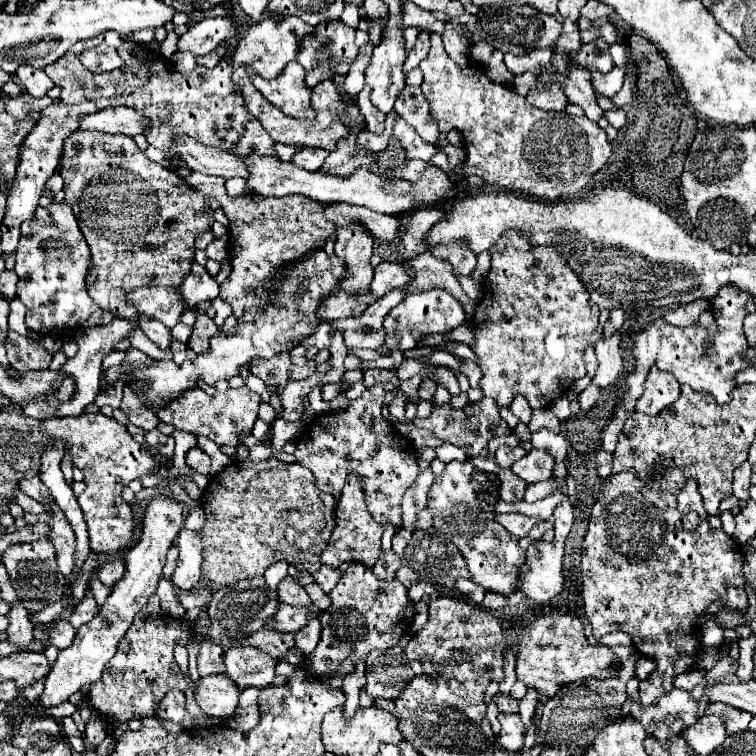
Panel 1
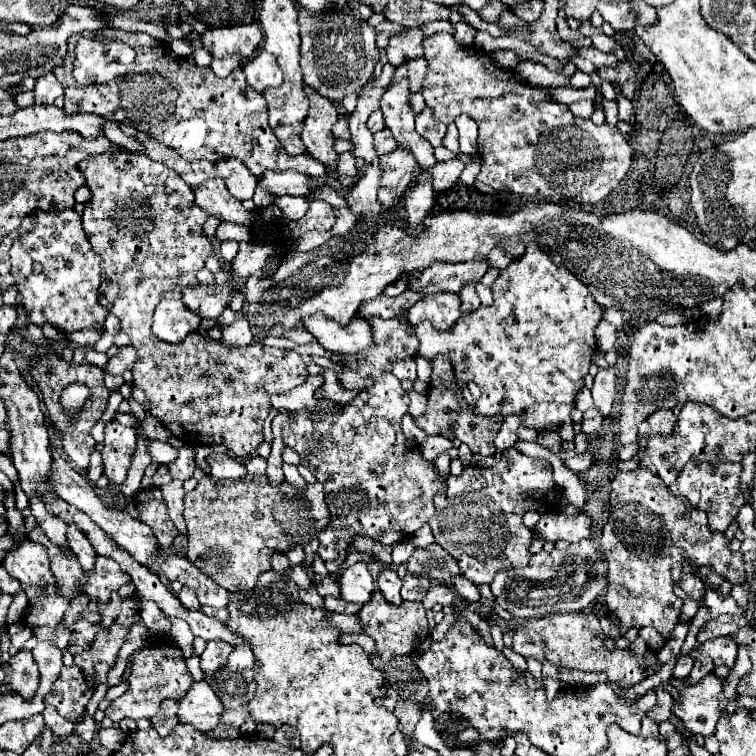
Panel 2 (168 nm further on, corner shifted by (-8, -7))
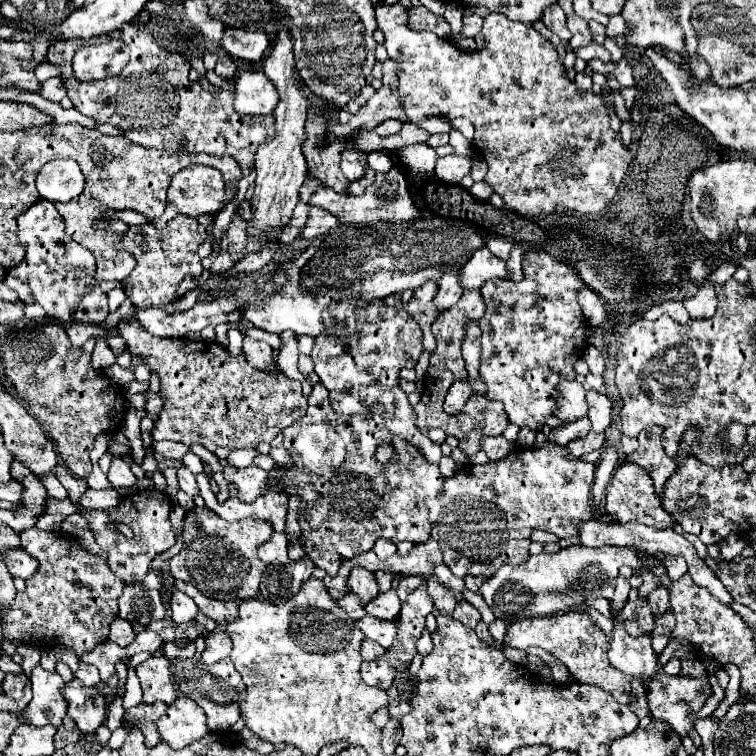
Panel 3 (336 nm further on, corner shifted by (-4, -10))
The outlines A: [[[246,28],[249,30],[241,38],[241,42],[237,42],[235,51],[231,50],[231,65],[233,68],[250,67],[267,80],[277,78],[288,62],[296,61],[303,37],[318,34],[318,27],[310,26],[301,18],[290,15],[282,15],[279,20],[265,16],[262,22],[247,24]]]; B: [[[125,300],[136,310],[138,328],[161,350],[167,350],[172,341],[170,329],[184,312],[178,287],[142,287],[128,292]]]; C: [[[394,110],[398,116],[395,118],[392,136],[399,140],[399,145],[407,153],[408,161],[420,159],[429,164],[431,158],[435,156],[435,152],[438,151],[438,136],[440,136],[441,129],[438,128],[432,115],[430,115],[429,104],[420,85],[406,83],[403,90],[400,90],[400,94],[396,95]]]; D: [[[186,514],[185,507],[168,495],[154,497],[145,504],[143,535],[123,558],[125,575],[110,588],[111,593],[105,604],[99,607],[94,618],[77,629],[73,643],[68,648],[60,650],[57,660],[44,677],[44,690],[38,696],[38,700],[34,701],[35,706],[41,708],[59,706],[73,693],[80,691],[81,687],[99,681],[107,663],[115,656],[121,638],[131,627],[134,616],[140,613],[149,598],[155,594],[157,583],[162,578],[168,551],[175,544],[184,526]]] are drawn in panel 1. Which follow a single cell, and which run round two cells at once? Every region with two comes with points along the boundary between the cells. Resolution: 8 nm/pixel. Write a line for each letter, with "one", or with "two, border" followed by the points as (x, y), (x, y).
A: one
B: two, border (137, 318), (145, 314), (170, 328)
C: two, border (398, 115), (423, 140), (437, 145)
D: one

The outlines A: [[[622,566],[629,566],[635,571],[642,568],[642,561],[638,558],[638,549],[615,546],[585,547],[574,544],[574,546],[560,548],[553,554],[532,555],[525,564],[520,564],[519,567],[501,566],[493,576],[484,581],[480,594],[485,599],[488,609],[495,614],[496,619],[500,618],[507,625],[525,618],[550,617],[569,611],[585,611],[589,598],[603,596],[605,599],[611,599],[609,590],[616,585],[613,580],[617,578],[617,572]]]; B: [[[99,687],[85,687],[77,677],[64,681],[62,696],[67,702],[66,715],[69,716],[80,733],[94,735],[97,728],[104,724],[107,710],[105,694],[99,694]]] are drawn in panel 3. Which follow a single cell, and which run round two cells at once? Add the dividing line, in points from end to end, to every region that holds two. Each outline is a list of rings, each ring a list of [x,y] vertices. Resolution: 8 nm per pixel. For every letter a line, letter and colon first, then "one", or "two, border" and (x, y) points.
A: one
B: one

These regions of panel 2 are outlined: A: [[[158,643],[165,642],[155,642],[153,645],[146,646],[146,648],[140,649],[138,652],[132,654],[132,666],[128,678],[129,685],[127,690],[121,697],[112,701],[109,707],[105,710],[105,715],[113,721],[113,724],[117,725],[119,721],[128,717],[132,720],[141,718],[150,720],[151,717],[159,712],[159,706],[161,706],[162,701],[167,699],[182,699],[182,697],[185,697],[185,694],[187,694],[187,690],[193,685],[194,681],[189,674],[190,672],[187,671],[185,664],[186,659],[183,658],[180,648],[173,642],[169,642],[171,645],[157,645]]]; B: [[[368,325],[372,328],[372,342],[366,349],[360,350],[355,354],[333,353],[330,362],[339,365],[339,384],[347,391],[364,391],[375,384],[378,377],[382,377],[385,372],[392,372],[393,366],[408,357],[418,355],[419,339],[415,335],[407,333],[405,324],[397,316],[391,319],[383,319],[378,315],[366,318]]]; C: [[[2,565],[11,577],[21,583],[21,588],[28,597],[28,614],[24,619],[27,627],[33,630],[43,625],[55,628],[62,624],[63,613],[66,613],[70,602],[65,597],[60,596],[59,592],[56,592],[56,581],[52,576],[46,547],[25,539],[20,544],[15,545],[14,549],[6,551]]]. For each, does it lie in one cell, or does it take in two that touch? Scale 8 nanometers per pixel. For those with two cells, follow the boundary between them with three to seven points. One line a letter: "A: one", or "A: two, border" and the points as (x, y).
A: one
B: one
C: one

